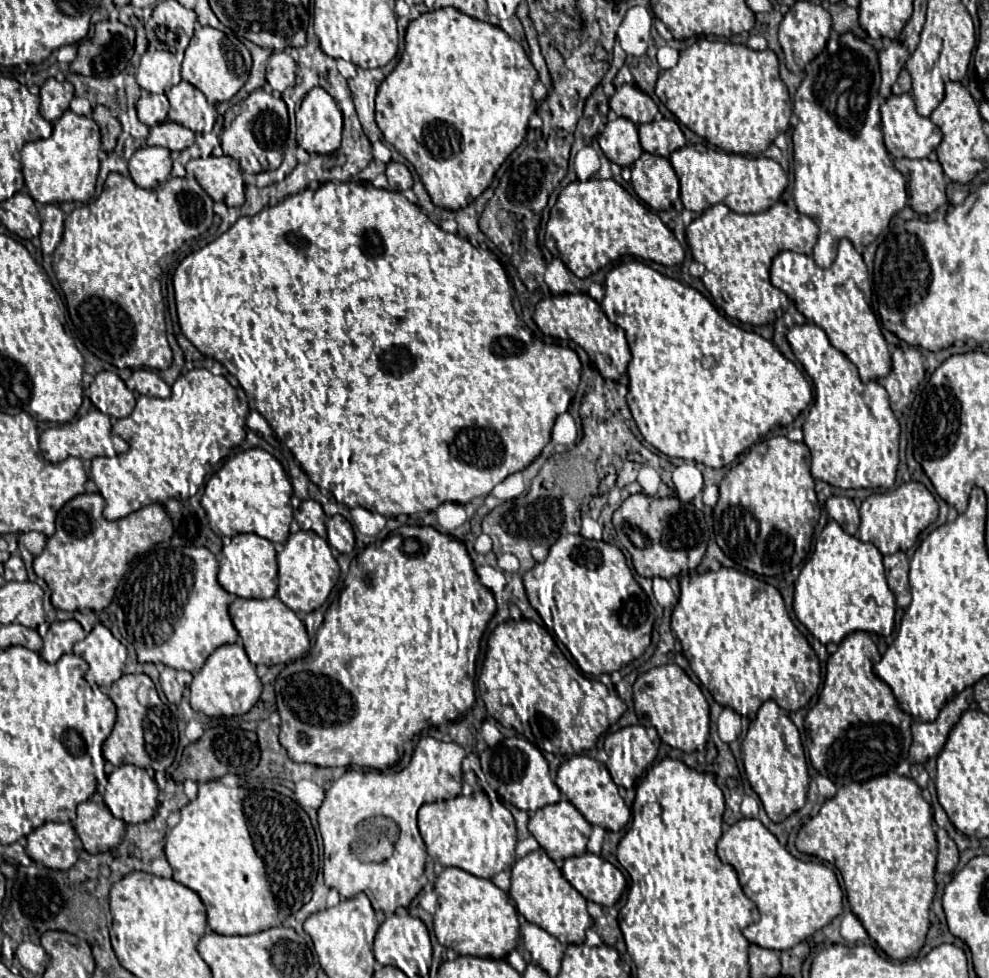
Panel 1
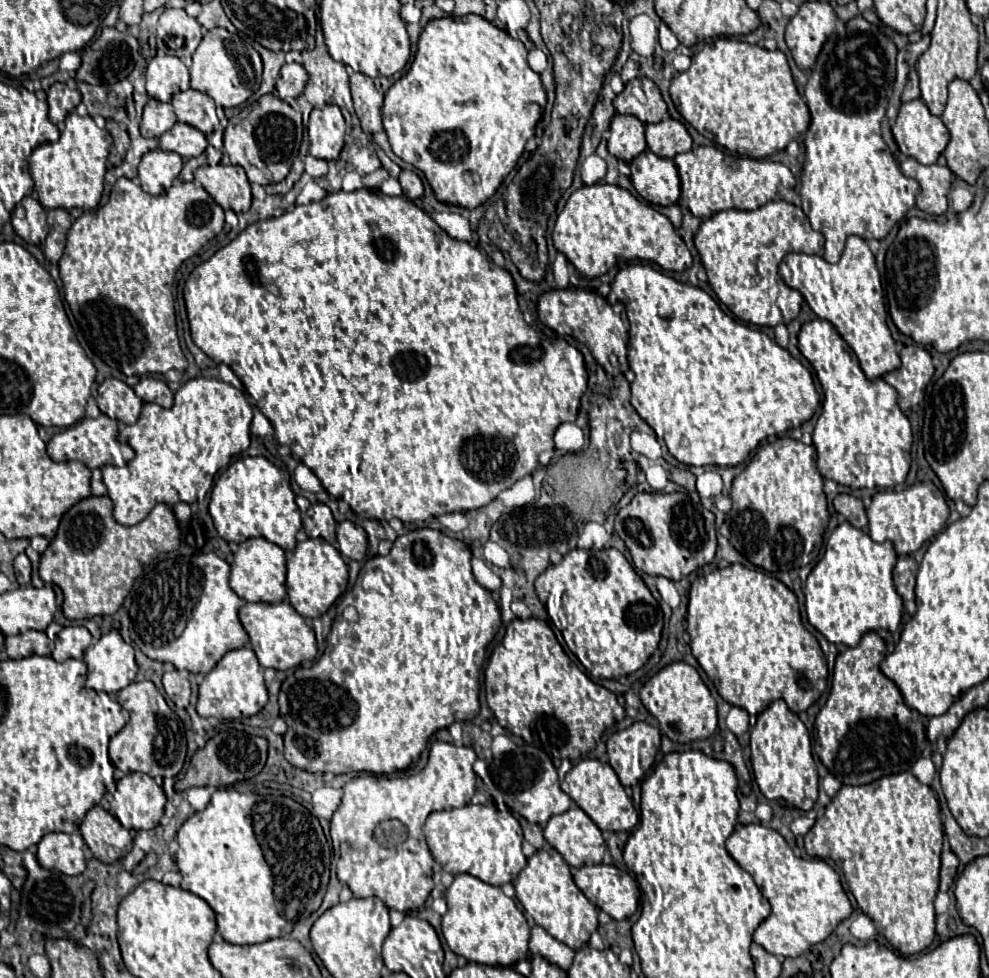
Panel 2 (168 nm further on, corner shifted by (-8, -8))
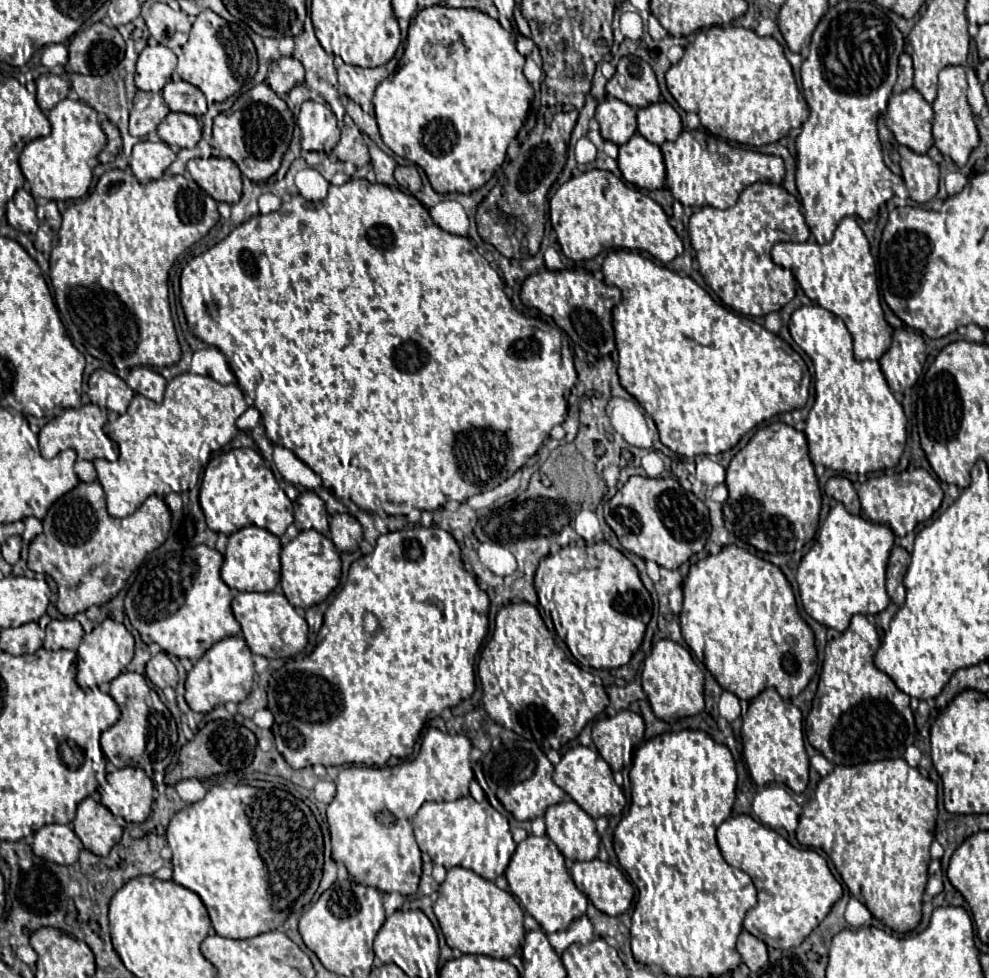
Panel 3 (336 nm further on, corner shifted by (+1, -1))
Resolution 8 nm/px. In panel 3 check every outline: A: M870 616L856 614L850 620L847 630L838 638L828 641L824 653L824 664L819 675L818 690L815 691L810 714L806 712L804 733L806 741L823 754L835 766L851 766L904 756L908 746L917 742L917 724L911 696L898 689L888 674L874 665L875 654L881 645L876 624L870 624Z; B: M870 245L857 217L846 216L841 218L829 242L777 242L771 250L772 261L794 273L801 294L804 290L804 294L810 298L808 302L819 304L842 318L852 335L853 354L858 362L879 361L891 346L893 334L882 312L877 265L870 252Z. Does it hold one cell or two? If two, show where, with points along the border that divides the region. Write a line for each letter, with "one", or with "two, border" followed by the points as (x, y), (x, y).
A: one
B: one

